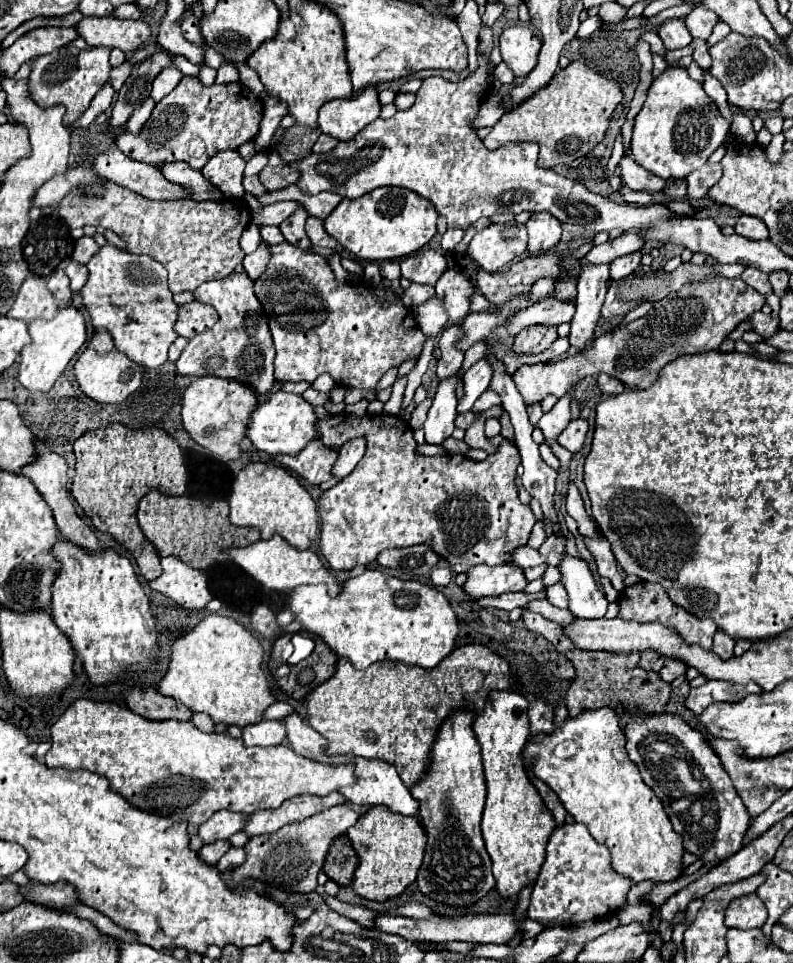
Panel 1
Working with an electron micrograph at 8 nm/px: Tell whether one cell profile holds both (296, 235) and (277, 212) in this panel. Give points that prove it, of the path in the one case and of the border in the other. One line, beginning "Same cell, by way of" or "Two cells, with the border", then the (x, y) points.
Two cells, with the border (279, 226), (284, 221), (286, 221), (286, 219), (288, 219), (290, 215), (293, 215), (298, 209), (303, 208)

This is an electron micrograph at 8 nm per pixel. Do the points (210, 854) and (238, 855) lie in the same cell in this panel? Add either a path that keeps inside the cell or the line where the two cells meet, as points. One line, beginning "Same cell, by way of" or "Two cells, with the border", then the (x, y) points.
Two cells, with the border (216, 866), (216, 863), (218, 863), (218, 861), (222, 858), (222, 855), (226, 854), (226, 851), (230, 849), (231, 846)

